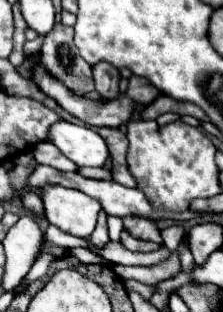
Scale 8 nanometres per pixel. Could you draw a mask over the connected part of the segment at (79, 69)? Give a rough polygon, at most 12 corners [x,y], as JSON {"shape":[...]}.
{"shape":[[56,23],[42,65],[76,95],[94,91],[72,27]]}

